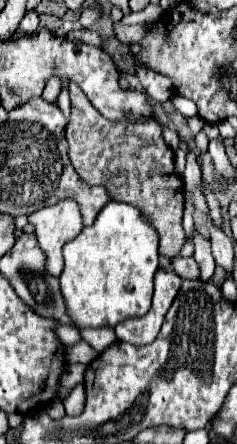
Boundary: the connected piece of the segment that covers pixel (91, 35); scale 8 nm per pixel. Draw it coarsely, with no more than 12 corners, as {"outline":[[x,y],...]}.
{"outline":[[71,30],[67,40],[101,46],[101,38],[93,30]]}

